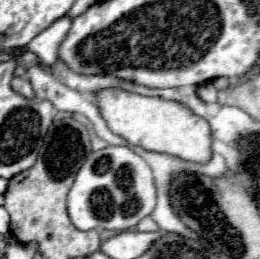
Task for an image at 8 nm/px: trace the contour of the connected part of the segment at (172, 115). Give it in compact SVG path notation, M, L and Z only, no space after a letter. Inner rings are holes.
M117 87L95 93L95 103L107 127L129 141L149 151L171 153L187 161L205 163L211 157L211 129L205 119L195 115L187 105L163 97L145 97Z

